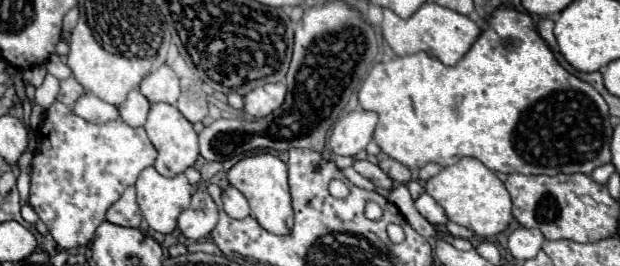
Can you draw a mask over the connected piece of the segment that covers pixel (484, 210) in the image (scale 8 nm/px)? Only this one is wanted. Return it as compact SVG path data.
M464 157L458 163L444 167L438 175L426 181L424 191L442 205L448 221L468 227L478 237L498 235L512 221L512 201L504 183L478 159Z

